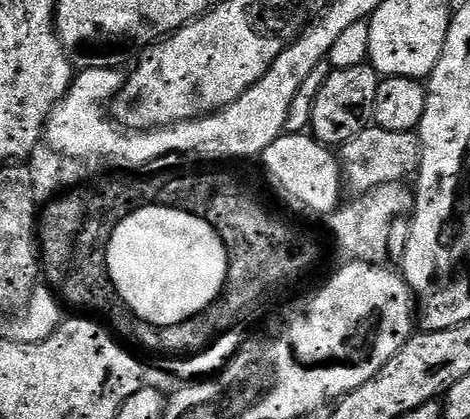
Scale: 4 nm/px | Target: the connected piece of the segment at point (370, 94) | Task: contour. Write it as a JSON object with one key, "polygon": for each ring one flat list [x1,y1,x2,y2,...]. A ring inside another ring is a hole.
{"polygon":[[370,65,330,70,323,89,313,102,311,131,315,138,326,145,344,145,351,141,351,137,363,133,373,123,381,80,382,76]]}

